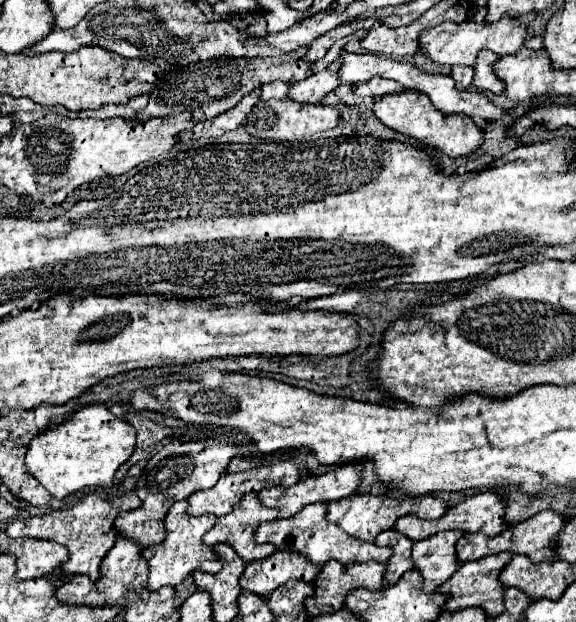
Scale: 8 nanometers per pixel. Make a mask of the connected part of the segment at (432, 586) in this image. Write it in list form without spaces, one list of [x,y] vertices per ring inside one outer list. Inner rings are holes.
[[[459,530],[433,534],[431,538],[413,544],[413,566],[423,576],[423,590],[435,592],[459,568],[455,560],[455,542],[463,536]]]

